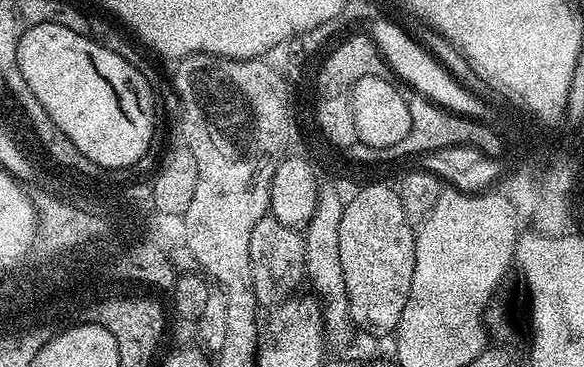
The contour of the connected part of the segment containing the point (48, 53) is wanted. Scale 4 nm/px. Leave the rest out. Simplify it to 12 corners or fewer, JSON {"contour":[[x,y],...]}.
{"contour":[[59,23],[19,39],[47,115],[105,169],[150,152],[150,78]]}

